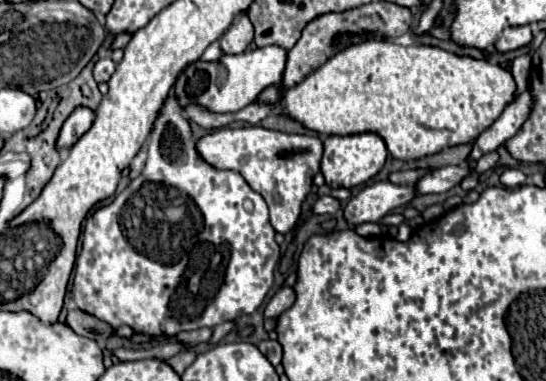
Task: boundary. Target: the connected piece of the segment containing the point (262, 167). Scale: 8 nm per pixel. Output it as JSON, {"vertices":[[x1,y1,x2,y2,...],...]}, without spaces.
{"vertices":[[263,127,217,129,197,141,201,157,217,169,237,171,253,191,257,191,269,207,269,219,277,233,289,233,299,215,301,205,311,191,313,179,319,173,323,141,315,135,289,135]]}

